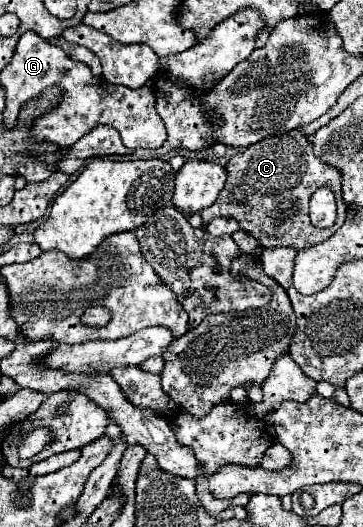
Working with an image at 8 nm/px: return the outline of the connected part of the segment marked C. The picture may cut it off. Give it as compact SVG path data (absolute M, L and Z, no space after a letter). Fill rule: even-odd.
M293 129L279 137L267 137L251 147L247 147L243 153L237 153L227 163L227 183L221 189L217 201L213 207L207 207L201 211L203 217L203 229L207 223L215 217L233 217L239 221L241 229L251 233L261 247L295 247L303 249L309 245L315 245L319 241L325 241L325 237L331 237L337 231L337 225L345 221L347 205L341 197L341 175L337 175L337 169L331 165L325 165L315 153L313 143L309 137L305 137L303 129ZM319 185L331 185L335 199L337 199L337 219L333 227L319 229L309 219L309 197ZM241 189L243 201L233 203L229 195ZM283 201L293 201L295 207L291 211L285 211L279 215L279 207Z

